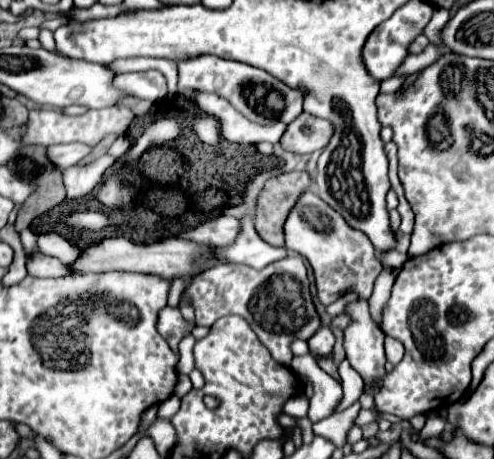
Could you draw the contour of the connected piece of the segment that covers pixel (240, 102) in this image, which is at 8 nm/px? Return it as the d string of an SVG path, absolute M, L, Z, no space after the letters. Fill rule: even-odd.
M199 56L195 60L179 62L179 92L183 90L213 92L229 100L243 116L259 124L273 124L277 120L289 124L303 110L303 92L285 86L281 80L273 78L265 70L253 68L243 62L225 60L217 56Z

